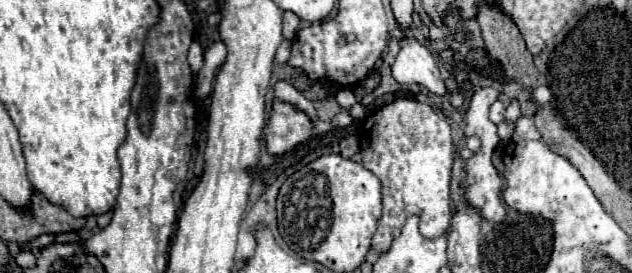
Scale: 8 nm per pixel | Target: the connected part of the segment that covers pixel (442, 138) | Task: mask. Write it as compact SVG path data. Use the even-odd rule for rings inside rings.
M399 98L387 106L383 106L379 112L375 112L371 118L365 120L361 130L361 156L363 166L371 170L383 186L383 214L377 224L377 232L373 236L373 250L385 252L393 238L399 236L403 222L407 216L417 214L421 218L419 230L425 238L437 238L447 232L451 222L451 168L453 168L453 136L451 126L447 124L447 118L443 114L437 114L431 106L411 100L411 98Z

